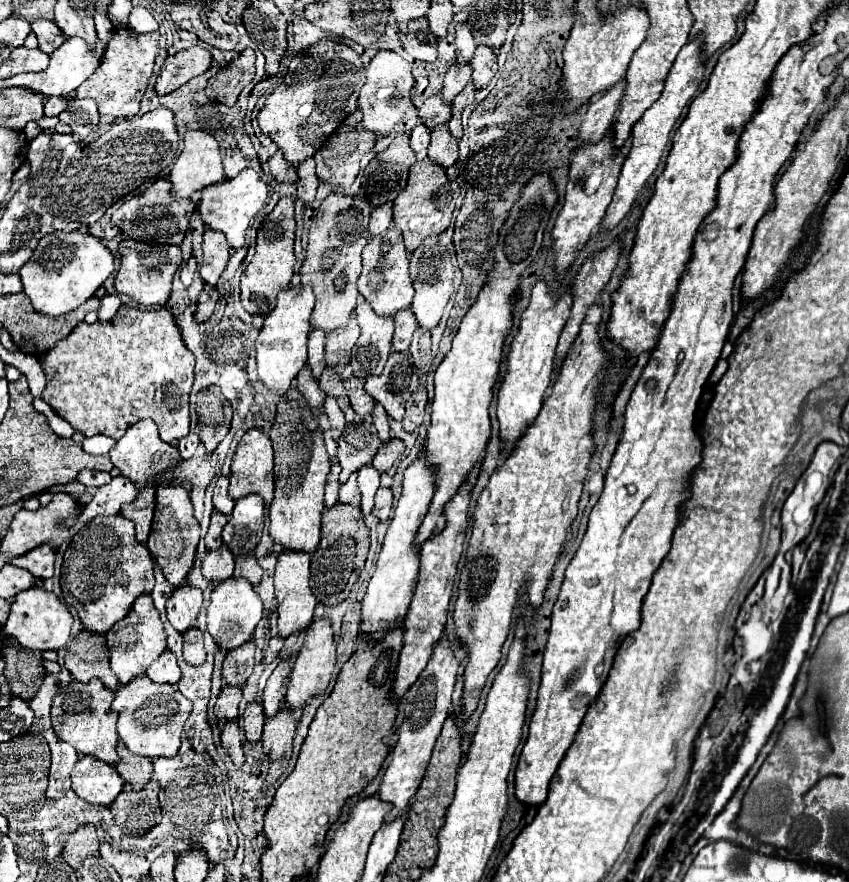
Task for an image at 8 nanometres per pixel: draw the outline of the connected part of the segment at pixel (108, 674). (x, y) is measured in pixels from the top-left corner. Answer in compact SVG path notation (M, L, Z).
M80 631L68 643L64 665L76 681L88 683L92 677L98 677L112 691L118 689L118 679L110 669L110 657L104 635L92 631Z

